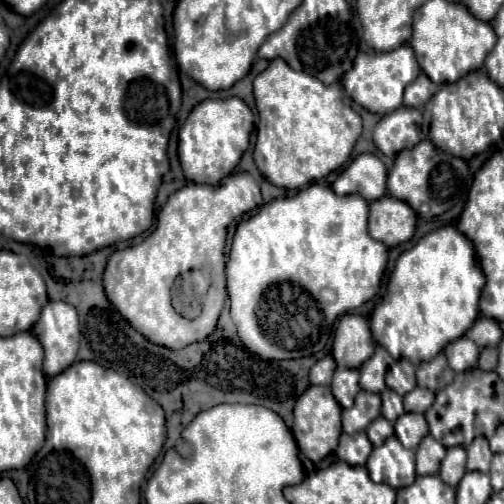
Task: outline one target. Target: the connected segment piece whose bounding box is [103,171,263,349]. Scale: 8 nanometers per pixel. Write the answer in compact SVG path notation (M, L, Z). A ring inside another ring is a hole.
M245 171L231 173L217 185L188 182L185 187L169 195L167 203L161 207L157 215L155 231L143 243L127 247L123 251L115 251L109 257L103 273L103 287L107 299L151 343L169 349L183 349L193 341L203 341L215 331L217 319L227 299L225 261L223 261L227 227L239 215L253 211L261 205L263 199L259 185ZM189 269L207 269L211 273L211 287L207 293L207 301L197 321L185 319L193 317L201 309L197 299L197 289L191 281L185 283L181 279L179 283L175 283L173 305L171 305L171 285L179 273L185 273Z

